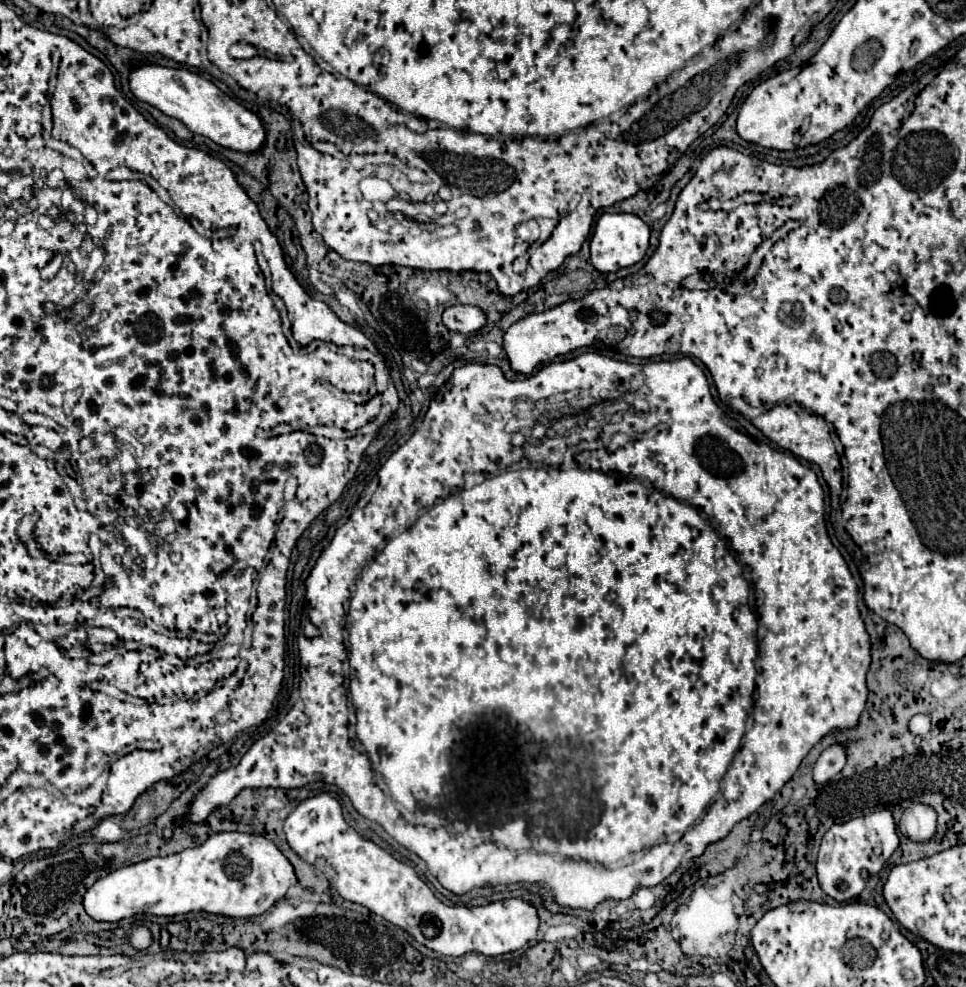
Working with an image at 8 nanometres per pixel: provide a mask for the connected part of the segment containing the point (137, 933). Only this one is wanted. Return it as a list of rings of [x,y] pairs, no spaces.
[[[135,927],[133,929],[133,933],[131,933],[131,943],[133,943],[133,947],[135,949],[147,949],[149,945],[151,945],[151,933],[149,933],[149,929],[147,927]]]

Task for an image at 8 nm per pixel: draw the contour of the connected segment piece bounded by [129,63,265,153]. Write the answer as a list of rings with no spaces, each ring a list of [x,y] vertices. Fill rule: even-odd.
[[[131,65],[129,73],[129,89],[139,99],[145,101],[157,109],[161,109],[165,115],[179,119],[187,125],[189,131],[199,133],[203,137],[209,137],[211,141],[243,151],[253,153],[261,149],[265,141],[265,127],[261,125],[259,117],[247,111],[243,105],[229,99],[225,93],[221,93],[211,81],[203,79],[201,75],[187,71],[187,69],[169,69],[161,65]]]

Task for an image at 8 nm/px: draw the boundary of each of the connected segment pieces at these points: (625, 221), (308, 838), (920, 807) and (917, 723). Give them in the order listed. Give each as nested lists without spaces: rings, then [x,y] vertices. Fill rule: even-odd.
[[[603,213],[591,237],[591,263],[601,273],[619,271],[621,267],[629,267],[639,263],[649,249],[649,227],[633,213]]]
[[[321,793],[321,795],[315,795],[311,799],[303,801],[287,817],[285,831],[287,831],[289,847],[301,859],[305,859],[309,865],[313,865],[317,871],[321,871],[325,875],[325,879],[331,883],[331,887],[343,899],[347,899],[351,903],[359,903],[359,905],[367,907],[371,913],[381,915],[389,923],[405,929],[417,943],[425,945],[427,949],[433,949],[435,953],[453,955],[453,957],[461,957],[465,953],[481,953],[485,957],[497,957],[497,955],[521,949],[523,945],[527,945],[537,935],[537,927],[539,927],[537,911],[521,899],[495,901],[495,903],[489,903],[489,905],[483,905],[483,907],[449,907],[449,905],[443,905],[431,893],[431,889],[417,877],[417,873],[409,865],[397,861],[393,855],[383,851],[381,847],[377,847],[373,841],[359,837],[355,833],[355,829],[345,823],[341,805],[327,793]]]
[[[913,803],[903,811],[897,827],[907,839],[915,843],[929,843],[937,831],[937,811],[929,805]]]
[[[919,713],[909,721],[909,733],[911,735],[927,735],[929,727],[931,727],[931,719],[925,713]]]

